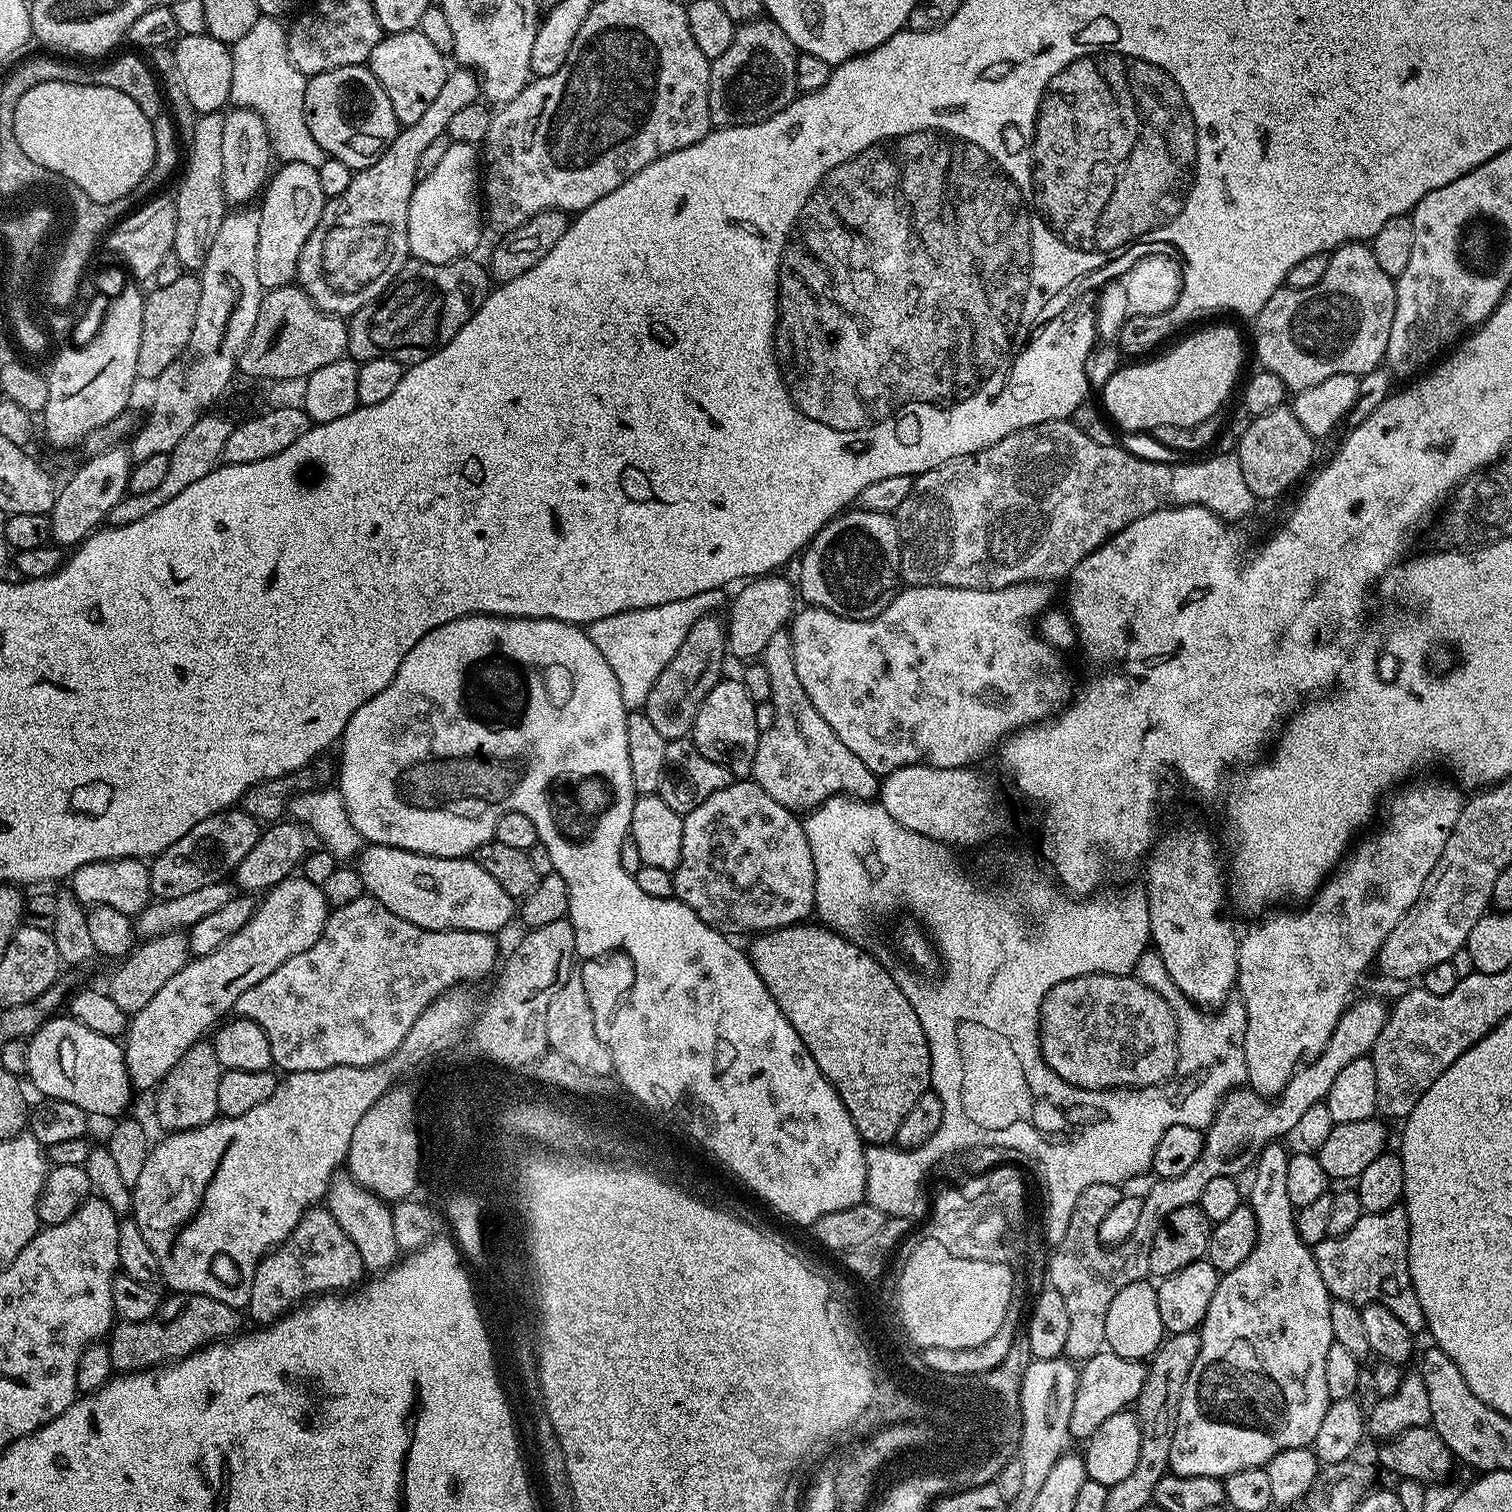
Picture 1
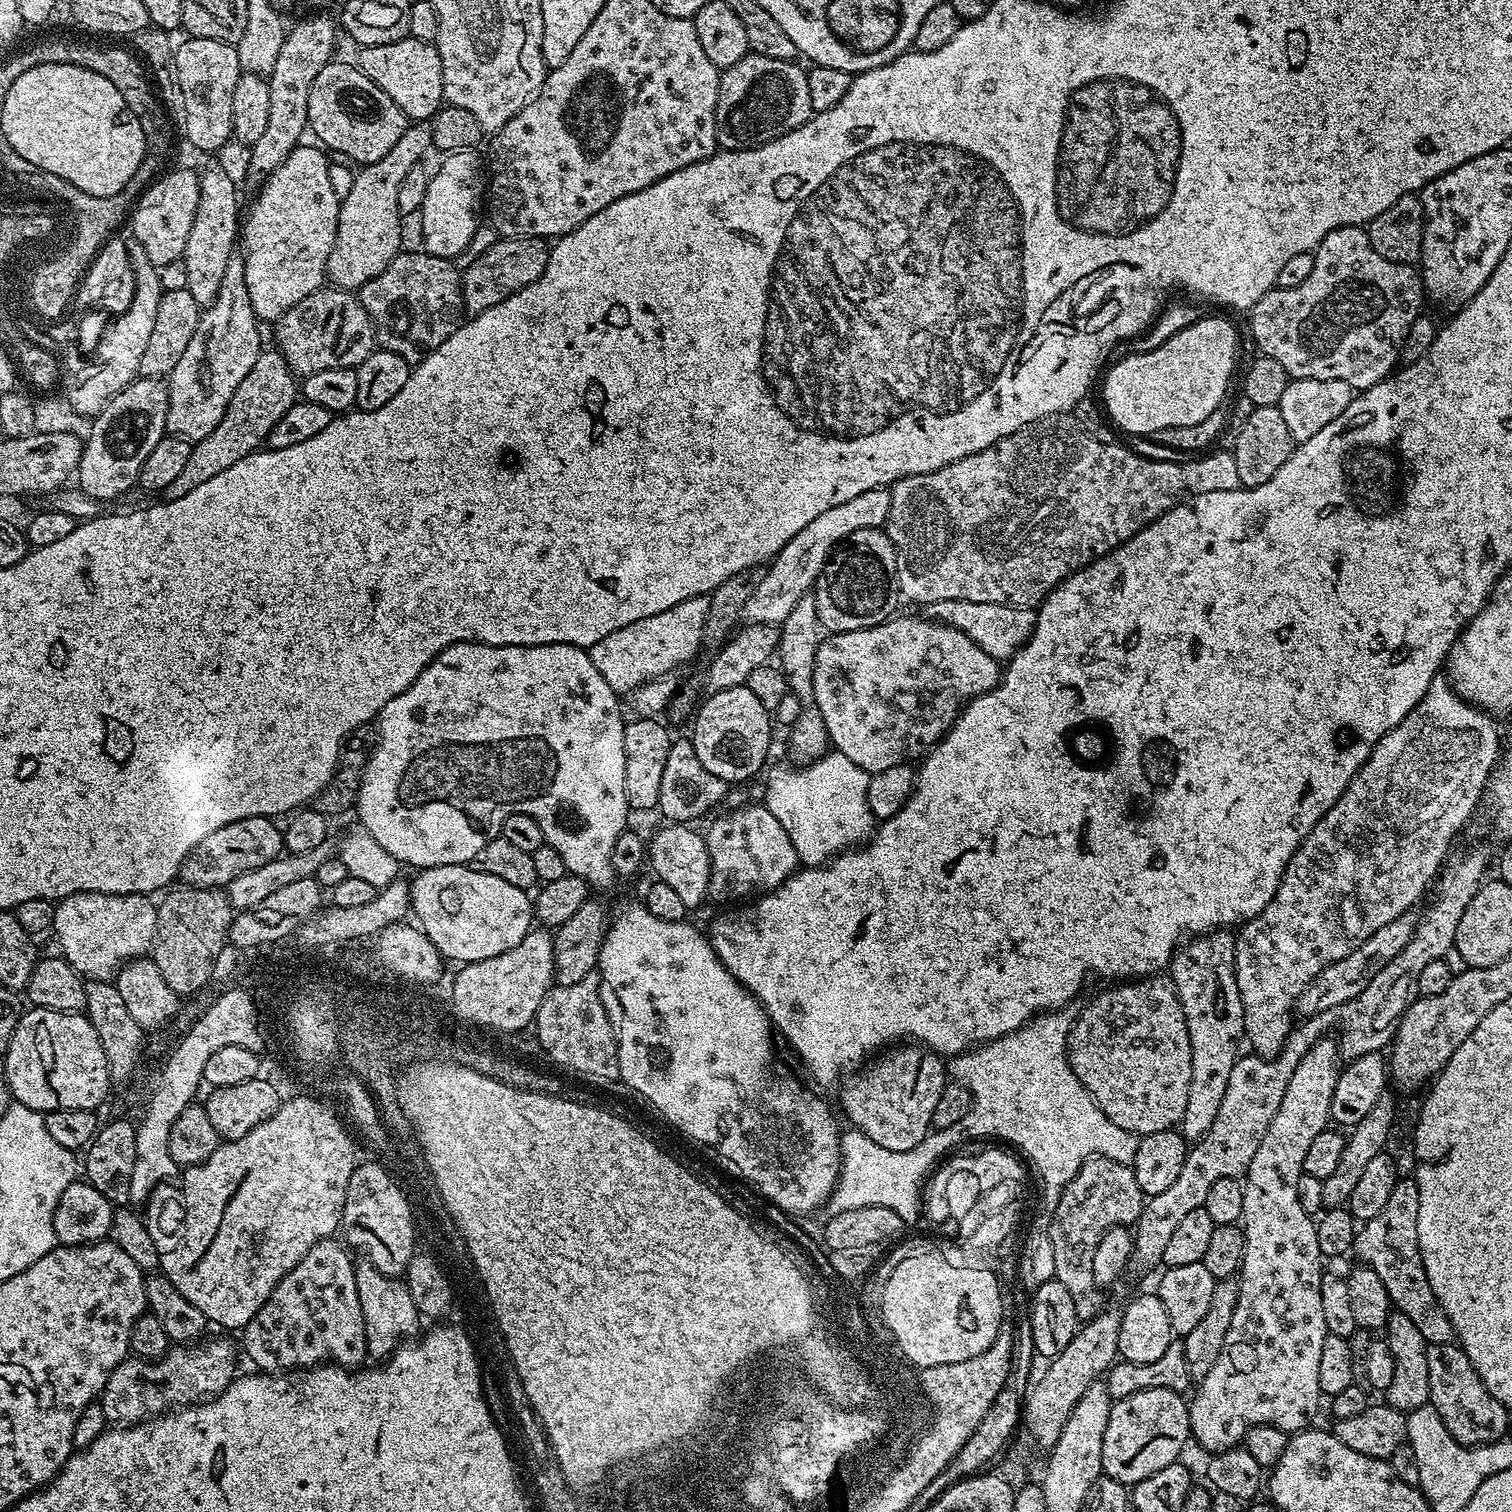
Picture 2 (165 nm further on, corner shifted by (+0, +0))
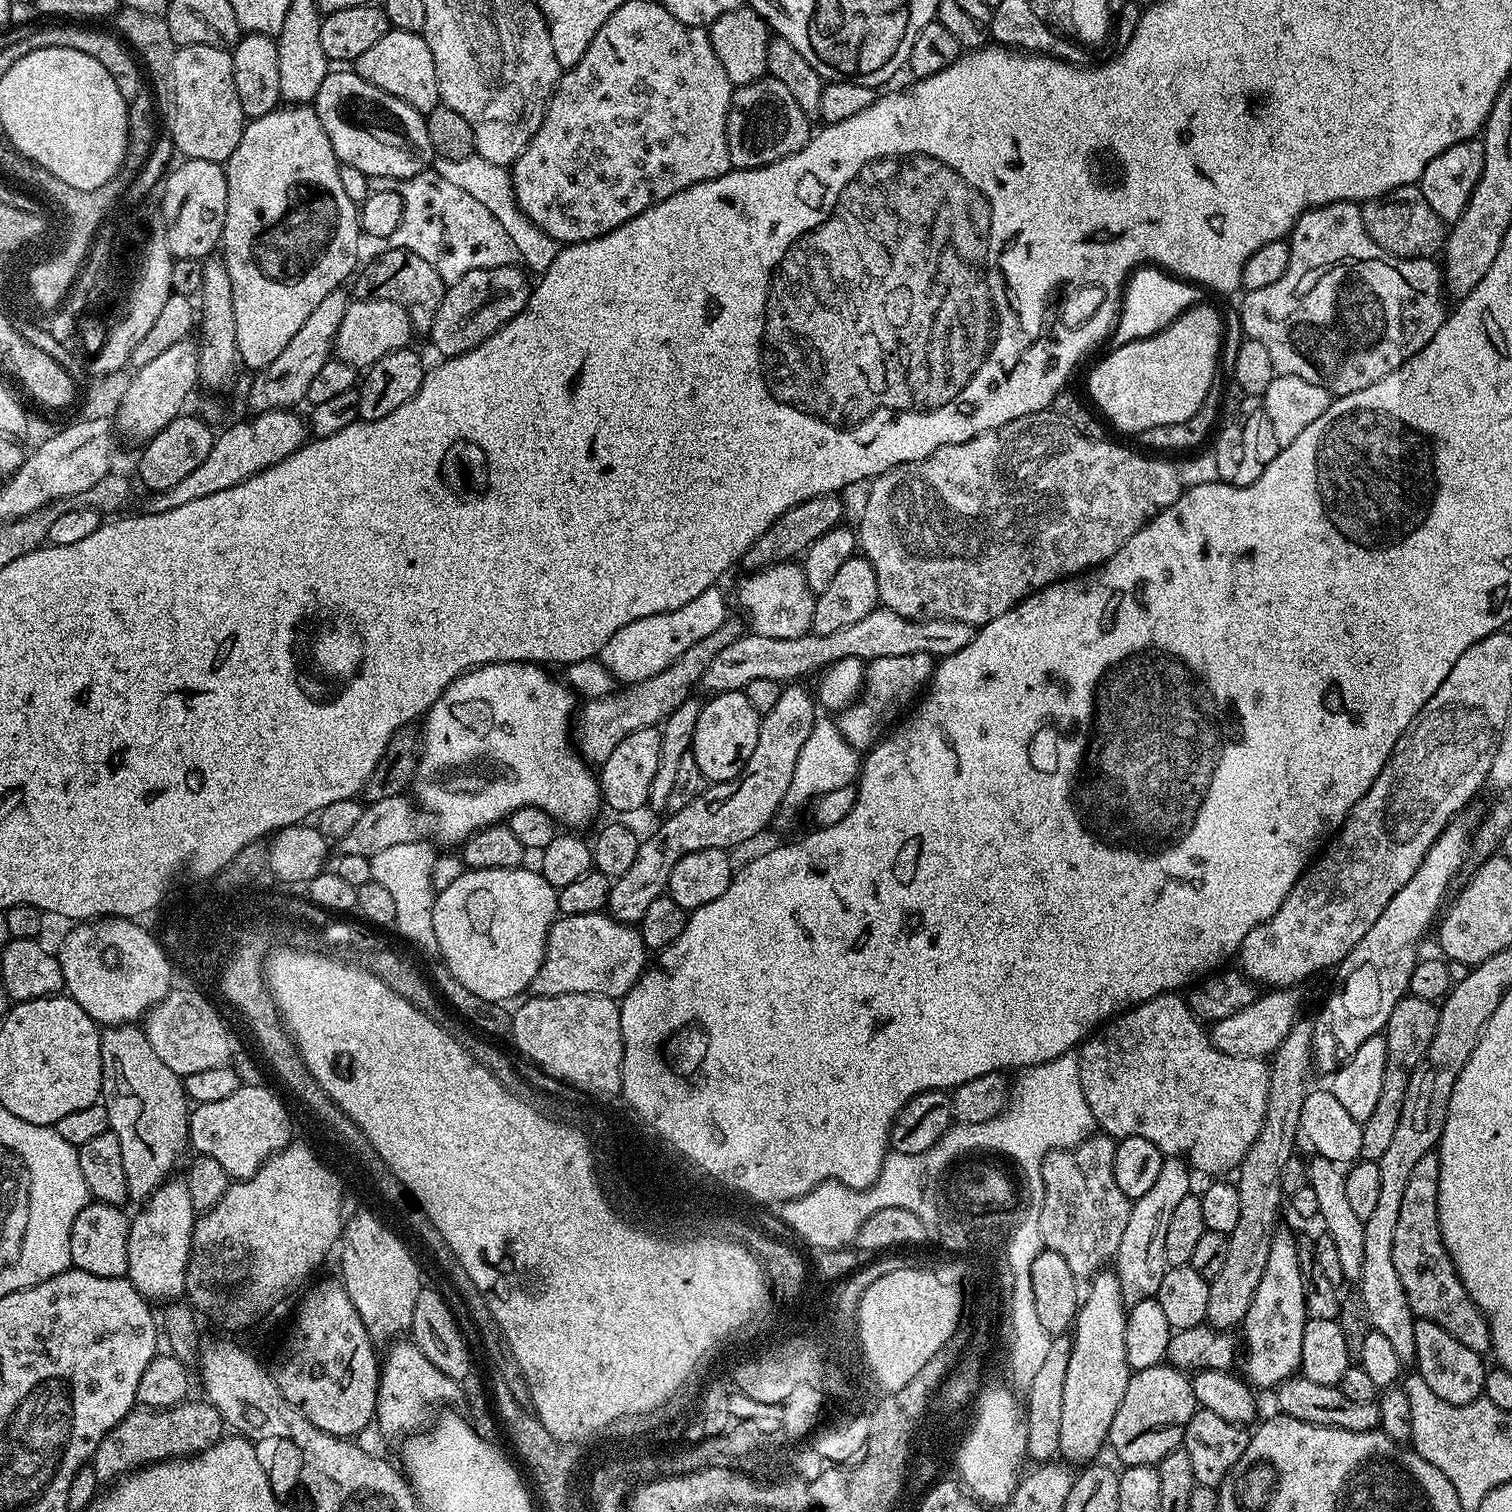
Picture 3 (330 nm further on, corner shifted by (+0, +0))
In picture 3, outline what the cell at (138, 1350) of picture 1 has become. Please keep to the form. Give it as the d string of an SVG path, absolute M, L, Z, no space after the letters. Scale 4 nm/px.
M192 1403L175 1404L173 1408L133 1408L118 1426L108 1431L93 1454L90 1463L96 1477L102 1482L112 1482L138 1468L159 1464L161 1460L194 1456L216 1444L226 1432L222 1414L213 1404Z

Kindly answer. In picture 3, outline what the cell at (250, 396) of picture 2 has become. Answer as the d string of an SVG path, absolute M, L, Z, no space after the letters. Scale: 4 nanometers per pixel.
M337 290L326 294L326 298L322 298L318 307L310 313L310 318L302 322L302 330L290 338L286 350L282 350L282 354L278 354L270 366L259 369L253 375L256 377L248 388L248 404L253 413L273 412L279 408L292 410L297 407L295 404L299 400L303 401L307 397L314 374L318 374L318 370L322 370L324 363L333 355L338 326L342 324L349 303L347 291Z

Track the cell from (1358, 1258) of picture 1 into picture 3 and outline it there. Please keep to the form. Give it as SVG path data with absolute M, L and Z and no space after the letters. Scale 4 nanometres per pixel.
M1431 1151L1418 1161L1410 1174L1410 1182L1402 1193L1402 1210L1398 1210L1398 1226L1394 1226L1394 1270L1398 1270L1398 1278L1402 1278L1402 1290L1406 1290L1406 1298L1412 1307L1413 1316L1438 1322L1438 1326L1442 1326L1442 1330L1446 1330L1453 1338L1458 1338L1462 1346L1470 1346L1470 1350L1484 1354L1492 1347L1488 1321L1475 1302L1466 1298L1460 1275L1456 1273L1454 1262L1442 1243L1442 1234L1436 1217L1436 1187L1439 1173L1439 1155Z

